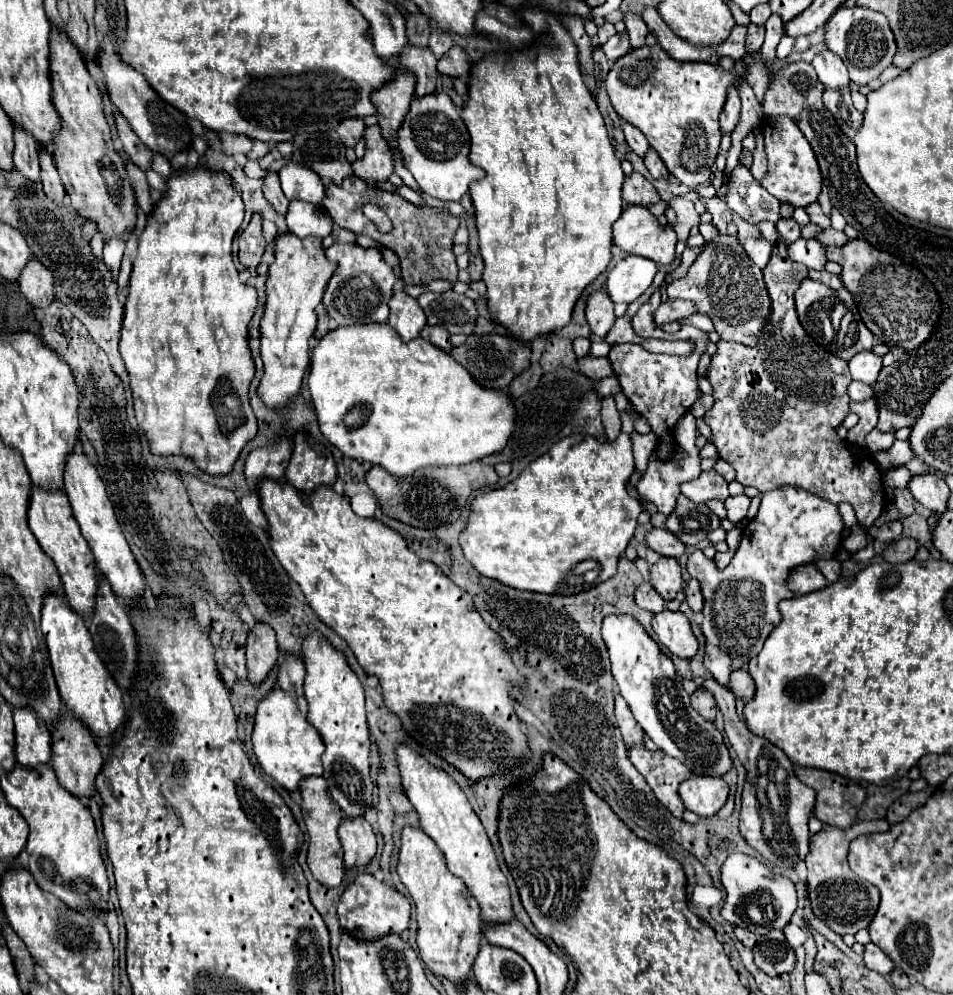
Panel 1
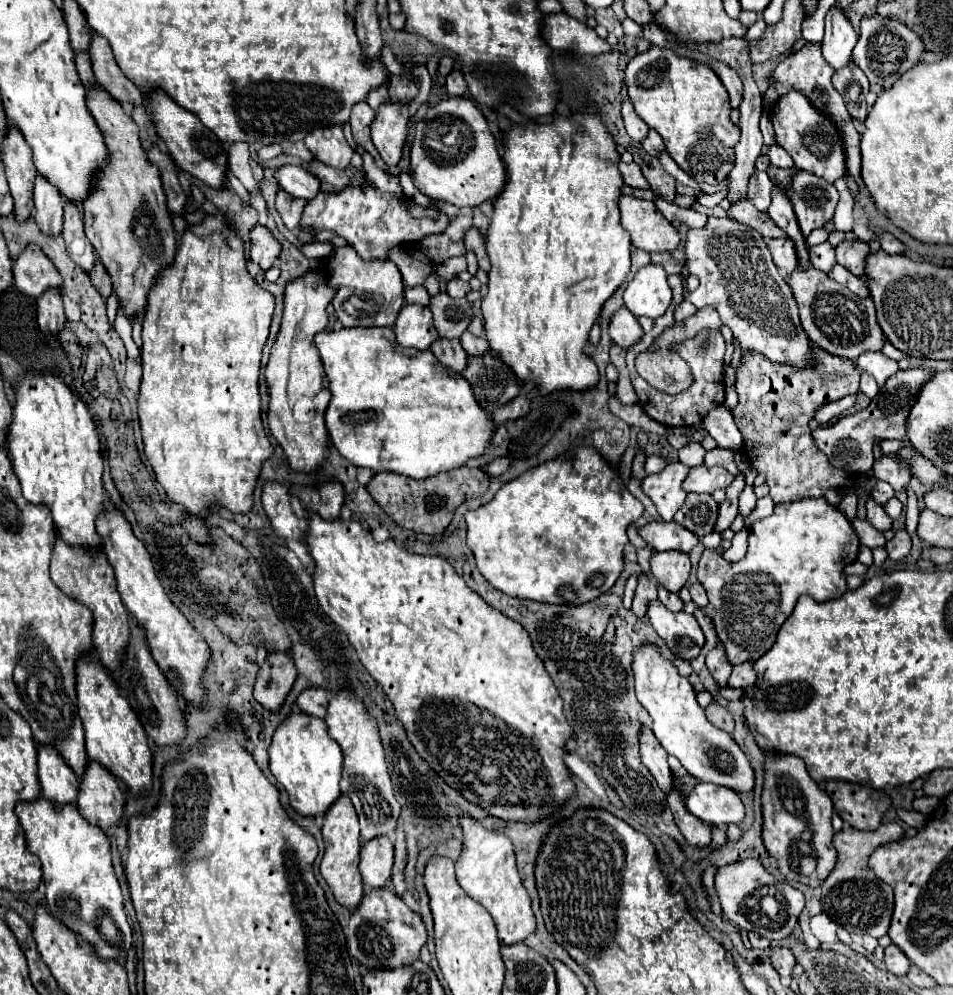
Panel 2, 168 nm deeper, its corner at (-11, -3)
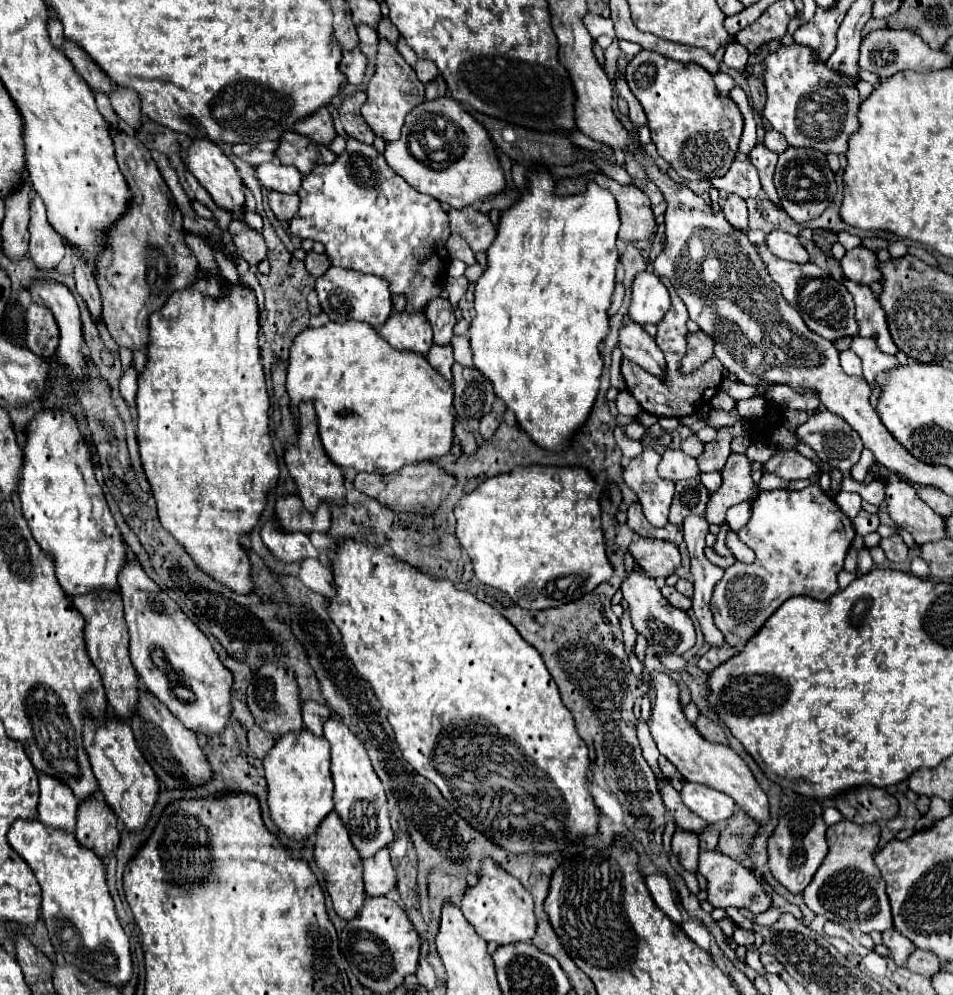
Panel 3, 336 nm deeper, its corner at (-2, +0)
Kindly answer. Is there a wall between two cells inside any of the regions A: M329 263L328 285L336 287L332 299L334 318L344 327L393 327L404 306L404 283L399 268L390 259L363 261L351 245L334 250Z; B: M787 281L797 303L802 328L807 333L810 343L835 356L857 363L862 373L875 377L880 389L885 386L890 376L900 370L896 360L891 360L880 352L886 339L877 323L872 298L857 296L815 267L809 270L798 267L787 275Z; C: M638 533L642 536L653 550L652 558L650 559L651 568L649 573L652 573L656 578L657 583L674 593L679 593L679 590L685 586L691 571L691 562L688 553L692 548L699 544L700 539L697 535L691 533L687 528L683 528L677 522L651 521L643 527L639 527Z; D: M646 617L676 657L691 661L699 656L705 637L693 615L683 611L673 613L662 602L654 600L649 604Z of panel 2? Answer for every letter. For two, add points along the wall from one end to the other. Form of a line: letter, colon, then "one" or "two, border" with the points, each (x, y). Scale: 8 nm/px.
A: one
B: two, border (879, 352), (865, 351), (855, 359), (856, 362)
C: two, border (653, 552), (655, 550), (678, 550), (687, 553)
D: one

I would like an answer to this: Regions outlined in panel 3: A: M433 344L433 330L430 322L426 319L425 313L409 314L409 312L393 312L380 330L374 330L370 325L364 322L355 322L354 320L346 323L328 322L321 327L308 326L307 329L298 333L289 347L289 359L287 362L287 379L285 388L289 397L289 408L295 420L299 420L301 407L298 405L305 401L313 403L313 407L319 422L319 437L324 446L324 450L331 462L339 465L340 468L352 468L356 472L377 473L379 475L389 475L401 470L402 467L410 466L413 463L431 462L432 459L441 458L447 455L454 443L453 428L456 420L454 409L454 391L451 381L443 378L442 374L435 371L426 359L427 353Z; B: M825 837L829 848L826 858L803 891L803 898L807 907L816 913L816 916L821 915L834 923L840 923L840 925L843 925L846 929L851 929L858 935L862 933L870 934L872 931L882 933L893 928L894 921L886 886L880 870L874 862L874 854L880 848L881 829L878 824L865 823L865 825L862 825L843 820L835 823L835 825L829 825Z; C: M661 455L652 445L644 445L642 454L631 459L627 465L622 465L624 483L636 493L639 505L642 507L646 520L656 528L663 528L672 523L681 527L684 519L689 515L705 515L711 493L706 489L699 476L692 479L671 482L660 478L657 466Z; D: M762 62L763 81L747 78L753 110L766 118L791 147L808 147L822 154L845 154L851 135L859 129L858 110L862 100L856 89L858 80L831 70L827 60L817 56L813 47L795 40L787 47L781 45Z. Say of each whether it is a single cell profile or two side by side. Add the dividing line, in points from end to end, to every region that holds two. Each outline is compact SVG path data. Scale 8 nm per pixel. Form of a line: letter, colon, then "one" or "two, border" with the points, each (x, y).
A: two, border (378, 331), (393, 348), (411, 350), (425, 355)
B: one
C: two, border (675, 482), (674, 494), (668, 511), (669, 522)
D: two, border (763, 81), (766, 98), (762, 107), (762, 114)

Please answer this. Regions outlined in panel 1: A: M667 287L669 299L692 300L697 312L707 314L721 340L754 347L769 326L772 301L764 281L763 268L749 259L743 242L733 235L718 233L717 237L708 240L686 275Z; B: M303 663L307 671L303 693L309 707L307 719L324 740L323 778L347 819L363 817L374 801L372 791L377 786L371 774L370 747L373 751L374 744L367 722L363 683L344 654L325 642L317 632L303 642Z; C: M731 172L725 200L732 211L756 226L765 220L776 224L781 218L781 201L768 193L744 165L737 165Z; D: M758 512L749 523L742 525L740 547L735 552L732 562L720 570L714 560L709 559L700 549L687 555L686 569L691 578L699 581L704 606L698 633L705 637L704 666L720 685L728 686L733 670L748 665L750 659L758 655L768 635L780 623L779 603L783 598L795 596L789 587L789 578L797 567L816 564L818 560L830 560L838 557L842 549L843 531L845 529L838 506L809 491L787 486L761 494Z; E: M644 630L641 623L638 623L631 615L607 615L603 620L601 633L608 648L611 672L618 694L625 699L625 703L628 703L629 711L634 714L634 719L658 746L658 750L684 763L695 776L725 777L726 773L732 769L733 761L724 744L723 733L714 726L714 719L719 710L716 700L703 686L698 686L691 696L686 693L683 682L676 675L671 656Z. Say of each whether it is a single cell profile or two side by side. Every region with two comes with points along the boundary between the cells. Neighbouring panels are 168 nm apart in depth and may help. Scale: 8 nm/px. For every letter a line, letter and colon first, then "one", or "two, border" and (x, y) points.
A: one
B: one
C: one
D: one
E: two, border (691, 696), (691, 706), (713, 724)

